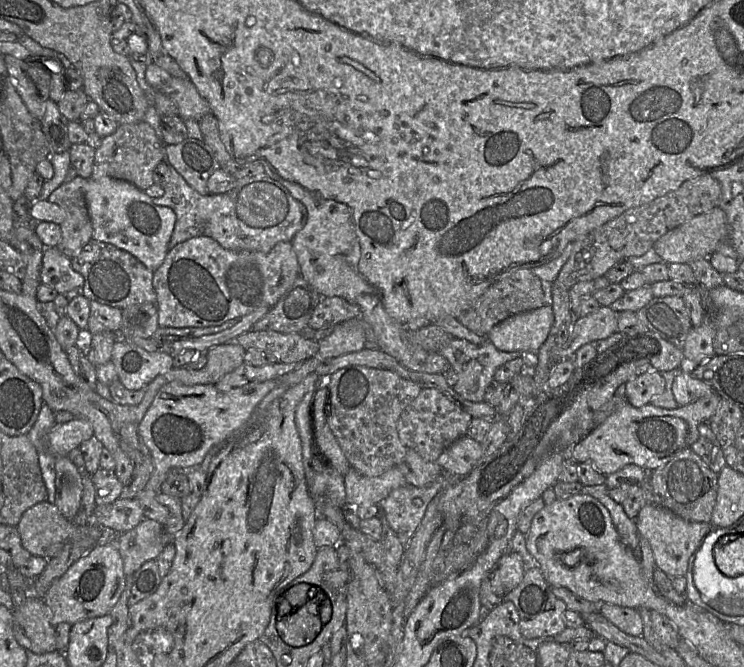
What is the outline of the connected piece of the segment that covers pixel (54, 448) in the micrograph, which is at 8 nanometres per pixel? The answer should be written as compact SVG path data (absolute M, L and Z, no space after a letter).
M75 418L63 424L55 424L46 436L46 448L55 457L68 456L75 448L79 448L82 442L85 442L94 436L92 424L84 418Z

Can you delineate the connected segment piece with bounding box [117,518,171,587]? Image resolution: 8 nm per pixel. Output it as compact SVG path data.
M144 518L136 527L117 534L117 548L123 559L123 570L125 574L125 587L133 573L146 561L156 560L163 548L171 542L171 537L165 532L164 526L156 520Z

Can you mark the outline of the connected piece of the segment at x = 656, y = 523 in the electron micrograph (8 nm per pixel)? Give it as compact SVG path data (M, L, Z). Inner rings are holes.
M647 503L635 518L639 534L650 544L655 564L670 578L684 576L688 570L689 560L700 546L704 537L713 529L711 521L693 522L687 521L673 512Z

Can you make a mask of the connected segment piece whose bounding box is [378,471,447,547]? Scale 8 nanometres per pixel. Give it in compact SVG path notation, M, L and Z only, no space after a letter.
M442 471L439 478L424 487L406 484L393 490L378 506L379 511L395 532L400 542L406 547L415 530L423 519L429 502L447 486L446 477Z

